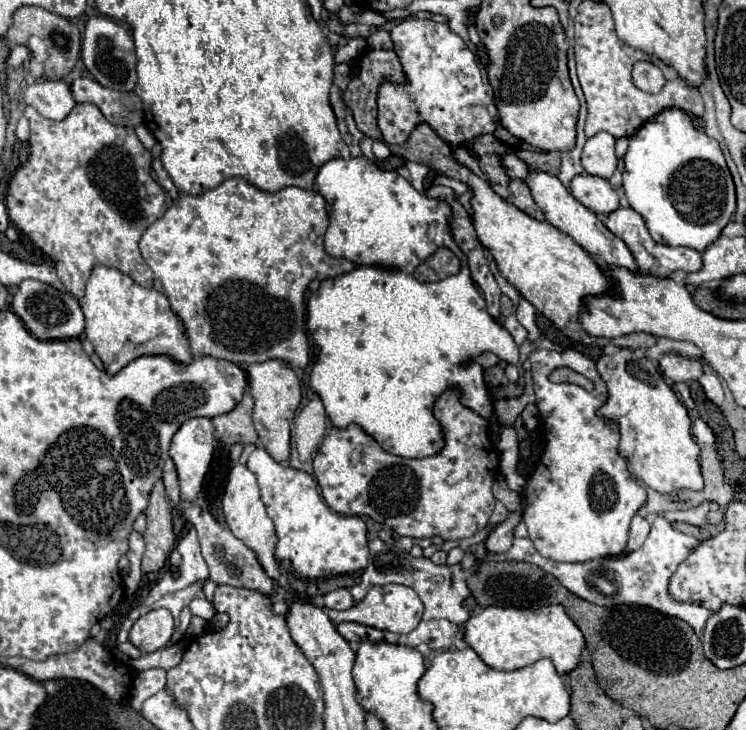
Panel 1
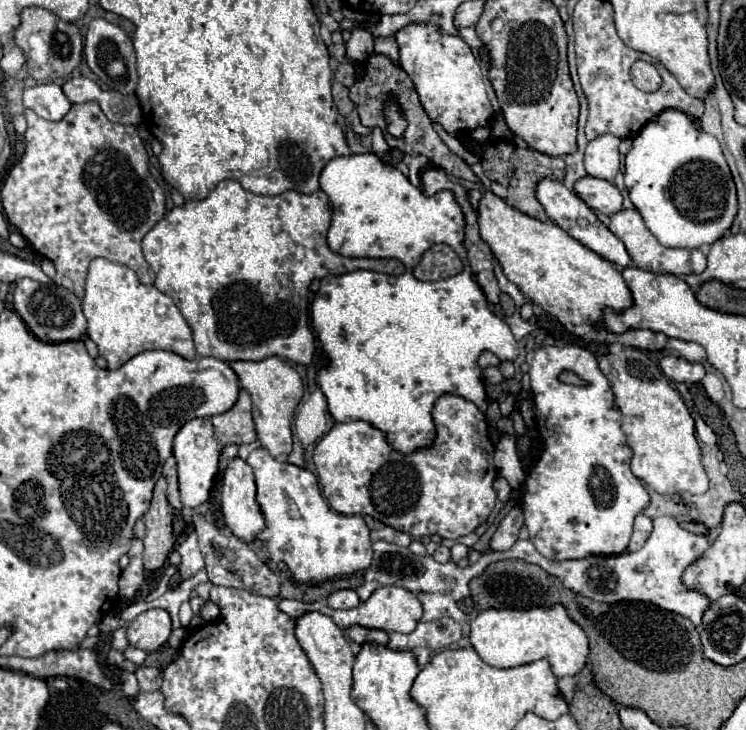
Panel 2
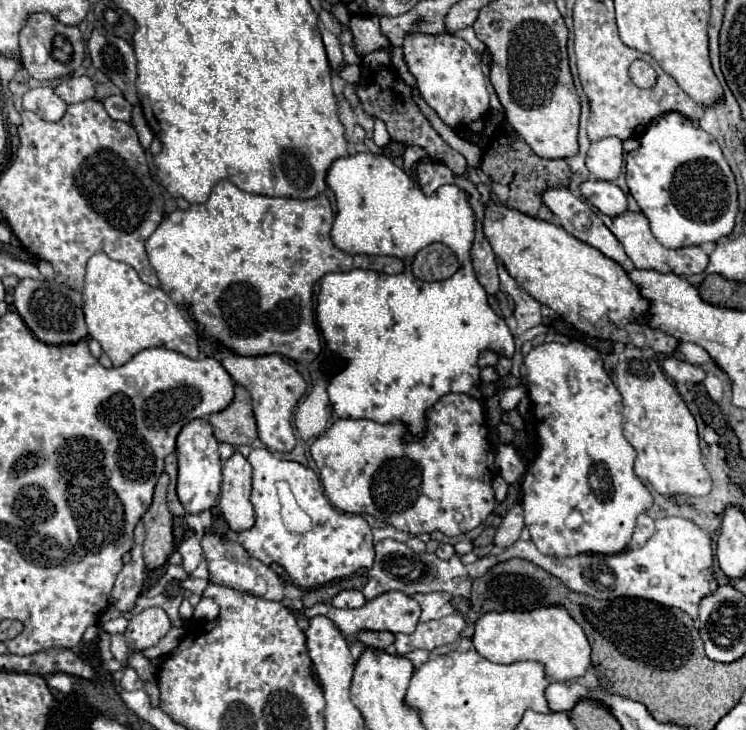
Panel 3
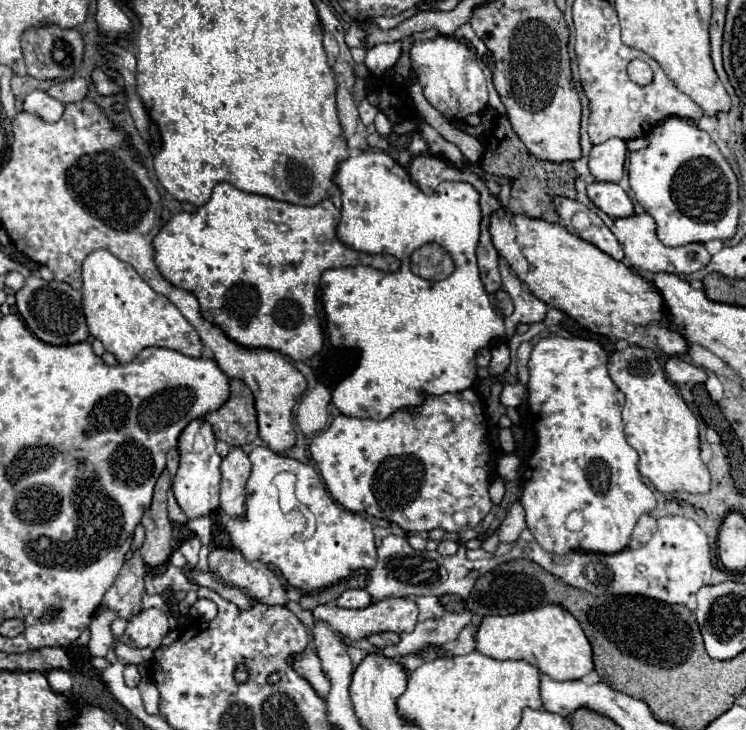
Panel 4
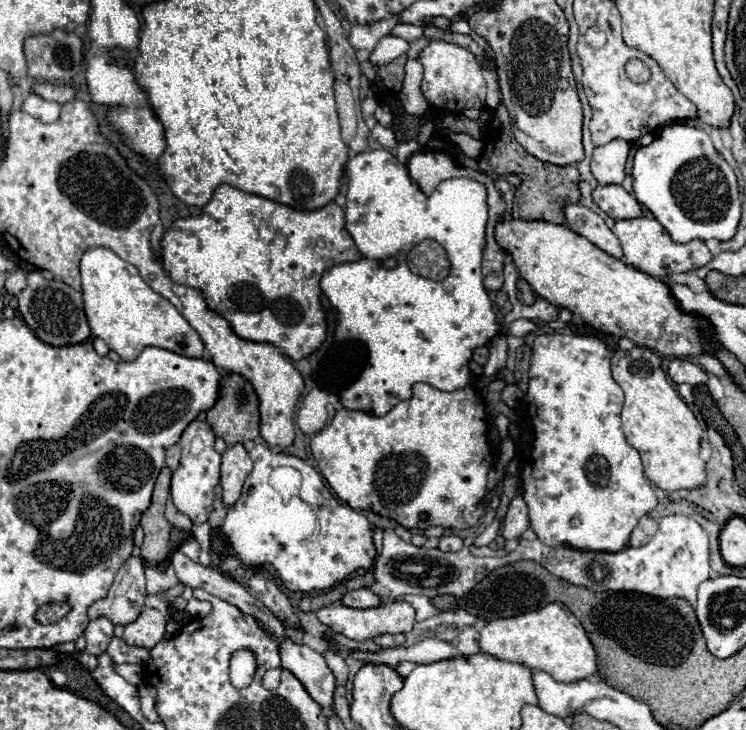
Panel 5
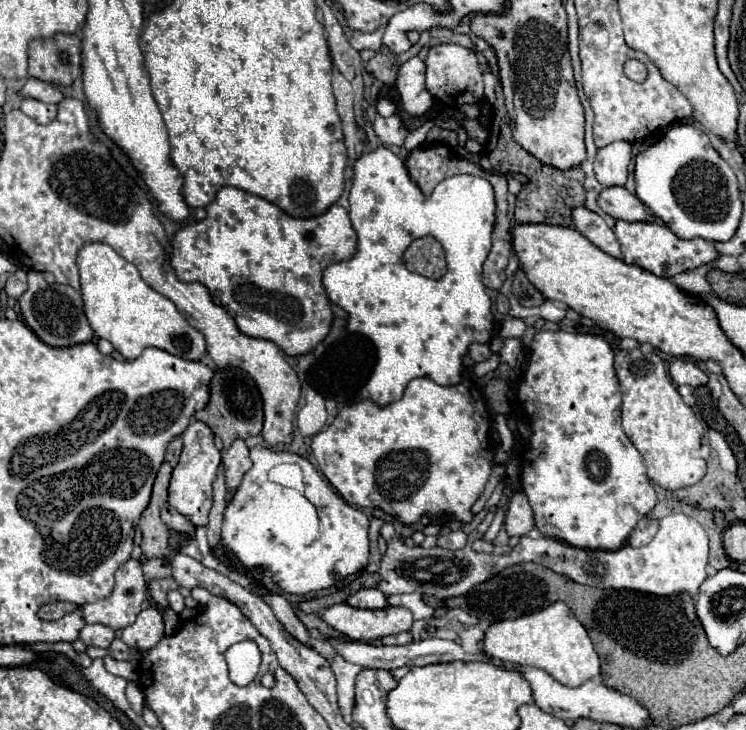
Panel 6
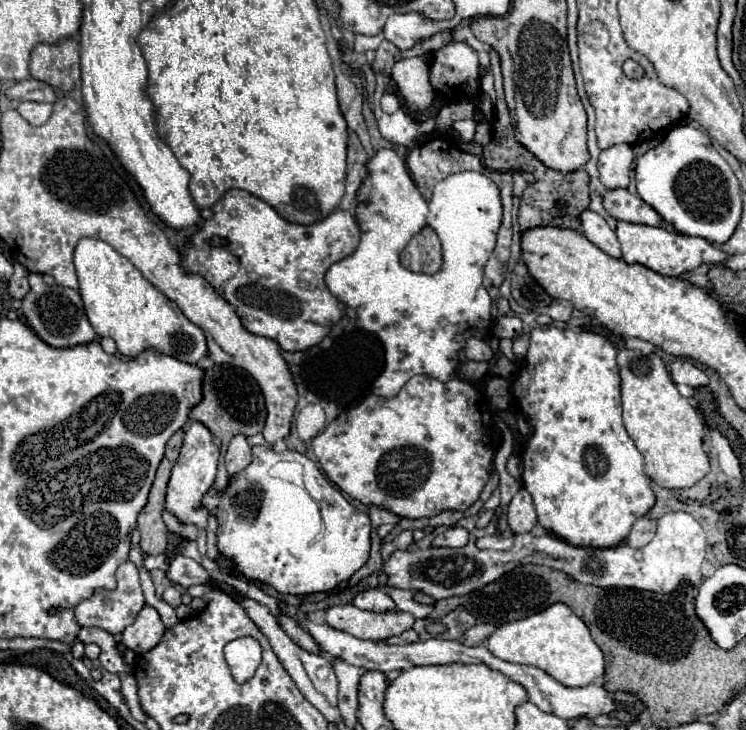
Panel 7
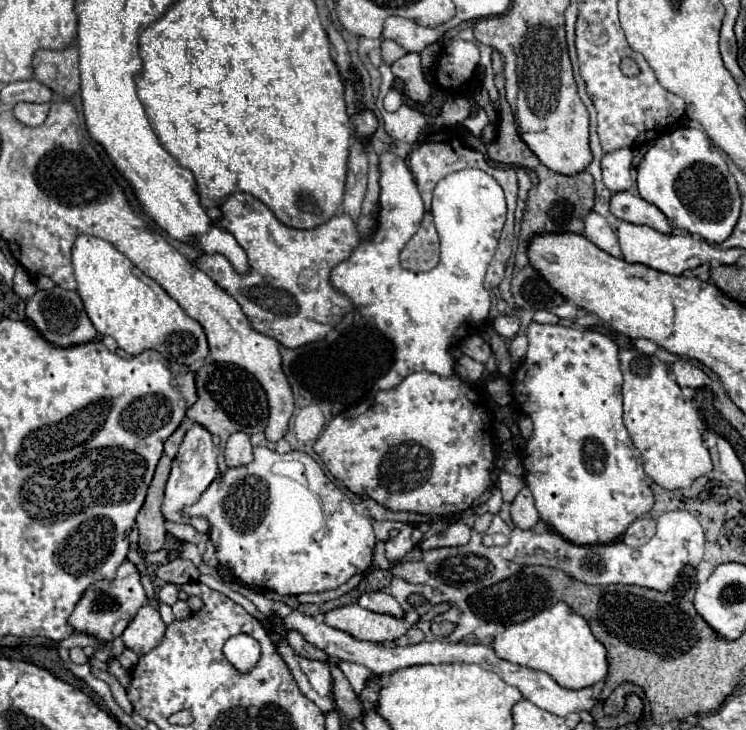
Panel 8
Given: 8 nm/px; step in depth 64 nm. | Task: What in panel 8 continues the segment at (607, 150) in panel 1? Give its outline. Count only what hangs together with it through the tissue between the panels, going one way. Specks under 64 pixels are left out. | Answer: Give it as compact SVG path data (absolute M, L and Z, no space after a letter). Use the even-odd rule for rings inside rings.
M618 148L616 152L606 152L602 156L602 180L610 192L630 190L632 186L630 164L632 164L630 148Z

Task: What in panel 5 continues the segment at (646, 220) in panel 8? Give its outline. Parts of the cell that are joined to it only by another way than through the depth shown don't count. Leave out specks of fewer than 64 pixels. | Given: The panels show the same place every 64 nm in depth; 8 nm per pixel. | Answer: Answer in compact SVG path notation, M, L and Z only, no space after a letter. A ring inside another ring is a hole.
M606 184L606 186L596 186L592 192L594 202L602 212L606 212L610 218L620 220L620 218L638 218L642 216L642 206L632 198L622 186L618 184Z

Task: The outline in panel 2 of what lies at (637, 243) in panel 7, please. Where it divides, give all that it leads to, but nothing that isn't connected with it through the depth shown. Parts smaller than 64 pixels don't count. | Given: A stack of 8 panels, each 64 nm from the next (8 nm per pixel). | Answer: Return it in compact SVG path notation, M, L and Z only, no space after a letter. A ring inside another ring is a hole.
M620 210L620 212L612 214L608 228L612 234L616 234L624 242L628 254L632 256L634 264L640 270L648 270L648 272L656 272L656 274L700 274L706 268L706 256L700 250L680 250L680 248L676 250L676 248L662 246L650 234L650 230L646 228L638 210Z

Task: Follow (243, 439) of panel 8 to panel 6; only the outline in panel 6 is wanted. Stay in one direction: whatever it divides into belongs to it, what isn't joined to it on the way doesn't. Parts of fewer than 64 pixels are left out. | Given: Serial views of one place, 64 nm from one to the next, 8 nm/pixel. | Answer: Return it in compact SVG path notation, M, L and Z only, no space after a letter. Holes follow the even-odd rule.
M234 440L234 444L222 452L222 464L224 464L224 476L226 476L226 488L228 498L236 494L236 488L240 486L244 474L252 468L252 460L248 456L248 448L244 440Z

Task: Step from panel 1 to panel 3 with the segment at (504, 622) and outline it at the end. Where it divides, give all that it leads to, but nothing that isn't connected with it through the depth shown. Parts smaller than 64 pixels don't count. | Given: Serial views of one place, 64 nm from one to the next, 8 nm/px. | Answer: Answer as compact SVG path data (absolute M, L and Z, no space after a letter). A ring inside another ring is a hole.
M564 606L534 608L530 612L486 612L474 624L472 642L482 658L496 664L516 664L522 660L542 662L554 682L580 678L590 666L588 638Z

